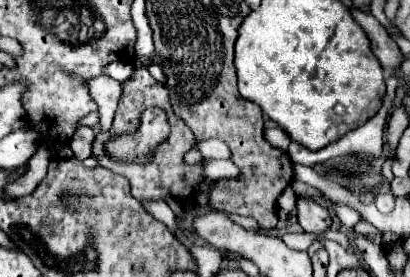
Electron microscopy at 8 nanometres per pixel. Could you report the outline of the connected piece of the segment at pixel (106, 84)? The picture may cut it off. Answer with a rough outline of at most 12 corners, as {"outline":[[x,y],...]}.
{"outline":[[106,75],[86,81],[100,113],[110,131],[122,85]]}

